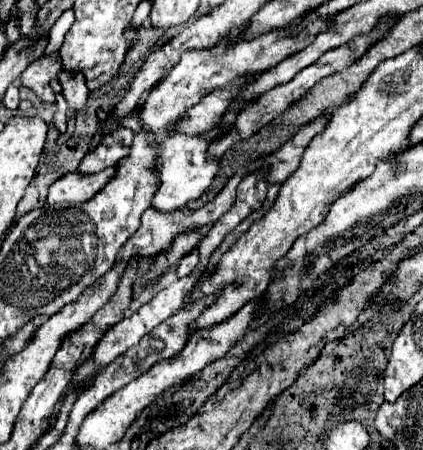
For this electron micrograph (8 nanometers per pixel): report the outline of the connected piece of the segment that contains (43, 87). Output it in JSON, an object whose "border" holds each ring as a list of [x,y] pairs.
{"border":[[[58,51],[50,53],[50,55],[42,55],[40,59],[36,59],[36,63],[32,63],[24,75],[20,75],[20,83],[28,89],[32,89],[42,101],[54,103],[54,91],[50,87],[50,81],[56,79],[56,75],[62,71],[62,63],[60,63],[60,55]]]}

